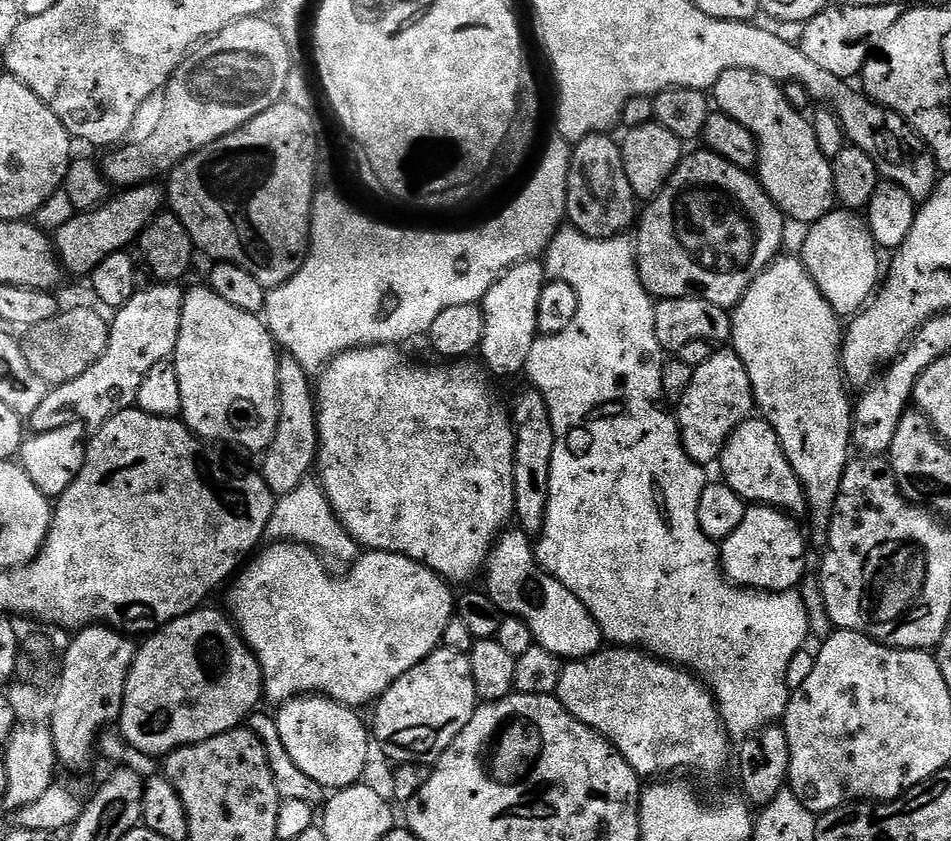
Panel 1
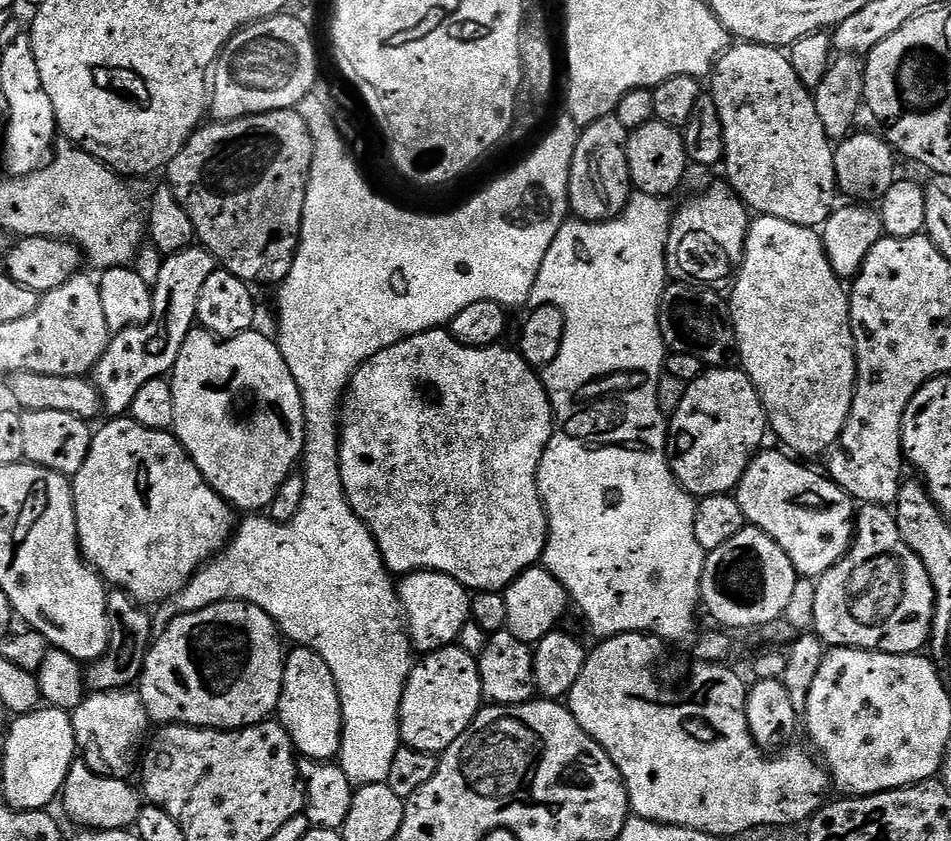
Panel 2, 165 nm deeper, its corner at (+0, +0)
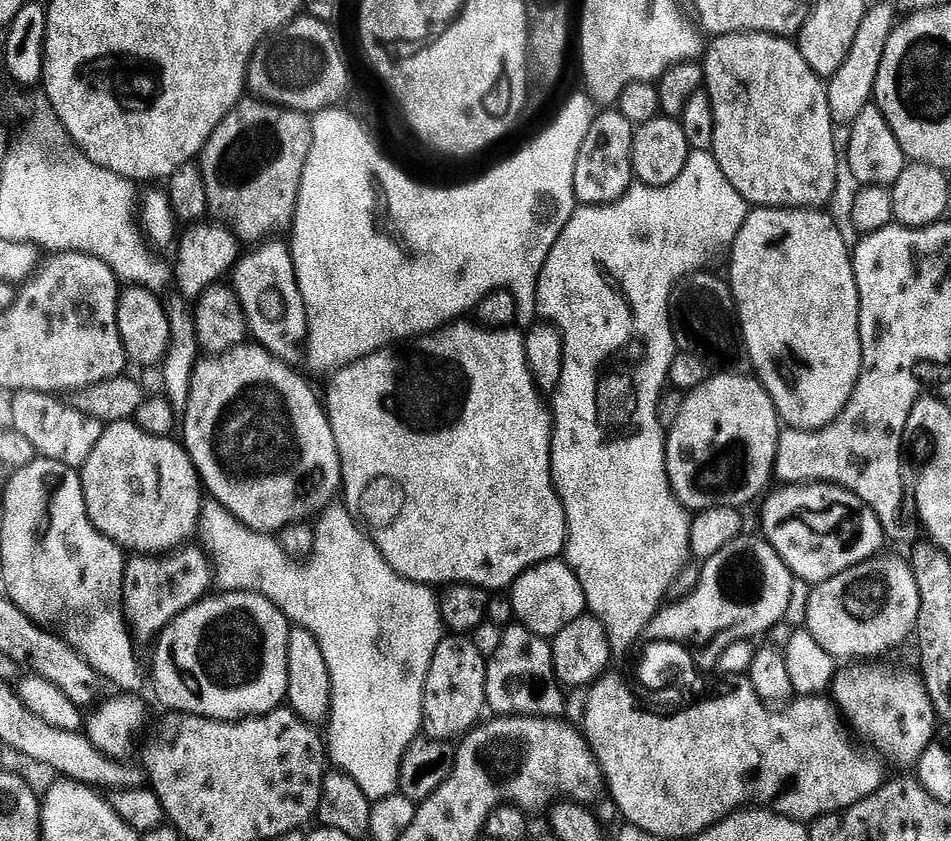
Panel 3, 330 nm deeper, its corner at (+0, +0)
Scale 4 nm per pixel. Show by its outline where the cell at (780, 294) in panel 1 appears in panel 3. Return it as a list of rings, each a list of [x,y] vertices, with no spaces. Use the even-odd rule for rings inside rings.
[[[756,208],[749,211],[746,222],[730,249],[730,257],[732,256],[730,287],[738,305],[738,328],[742,333],[743,347],[744,344],[748,347],[748,356],[756,367],[755,375],[770,394],[781,421],[787,427],[797,428],[803,432],[816,432],[819,428],[825,428],[826,425],[836,421],[838,414],[842,414],[846,402],[850,402],[862,370],[860,299],[858,298],[858,282],[852,265],[852,252],[850,244],[848,248],[847,242],[844,241],[839,226],[826,213],[827,211],[815,208]]]

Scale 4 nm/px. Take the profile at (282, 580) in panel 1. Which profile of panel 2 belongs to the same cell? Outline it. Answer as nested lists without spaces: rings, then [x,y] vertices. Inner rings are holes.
[[[409,572],[399,581],[398,591],[404,605],[406,631],[417,653],[436,652],[459,641],[462,626],[469,623],[472,614],[472,596],[463,584],[441,572]]]

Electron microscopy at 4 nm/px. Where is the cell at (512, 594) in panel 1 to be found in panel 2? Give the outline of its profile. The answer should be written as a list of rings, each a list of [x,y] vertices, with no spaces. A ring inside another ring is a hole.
[[[431,328],[429,332],[419,332],[374,354],[374,358],[360,365],[360,369],[352,376],[352,383],[348,385],[342,401],[343,427],[339,429],[342,486],[354,514],[358,514],[358,518],[376,539],[384,567],[397,577],[403,578],[409,572],[441,572],[473,593],[499,592],[517,580],[524,571],[524,552],[532,552],[535,548],[536,551],[542,550],[546,546],[548,515],[540,497],[538,470],[542,454],[546,454],[546,446],[552,437],[552,404],[537,369],[526,363],[515,347],[504,347],[468,348],[458,343],[451,331]]]

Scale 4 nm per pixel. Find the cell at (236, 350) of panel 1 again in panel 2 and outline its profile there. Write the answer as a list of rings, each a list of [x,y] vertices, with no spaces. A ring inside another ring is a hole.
[[[193,327],[186,342],[182,342],[182,350],[178,350],[178,362],[170,373],[170,383],[174,394],[174,422],[176,423],[174,435],[176,439],[186,449],[194,466],[198,466],[204,481],[223,500],[228,501],[233,509],[239,510],[241,513],[244,511],[244,514],[260,514],[271,509],[276,492],[282,486],[282,482],[286,482],[286,478],[297,471],[304,455],[304,407],[302,406],[302,396],[294,382],[294,374],[290,374],[290,366],[286,366],[286,362],[282,358],[279,343],[273,337],[271,340],[268,336],[259,336],[258,332],[253,330],[229,340],[221,340],[202,327]]]

